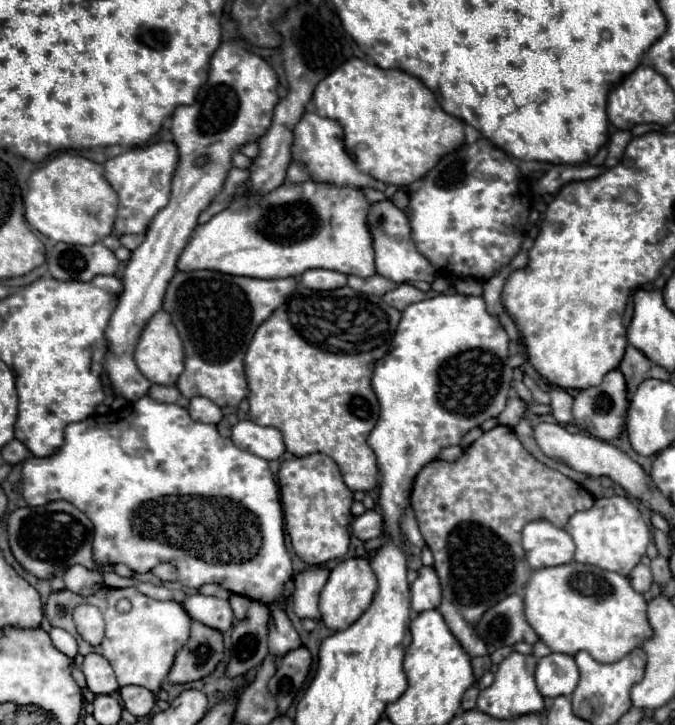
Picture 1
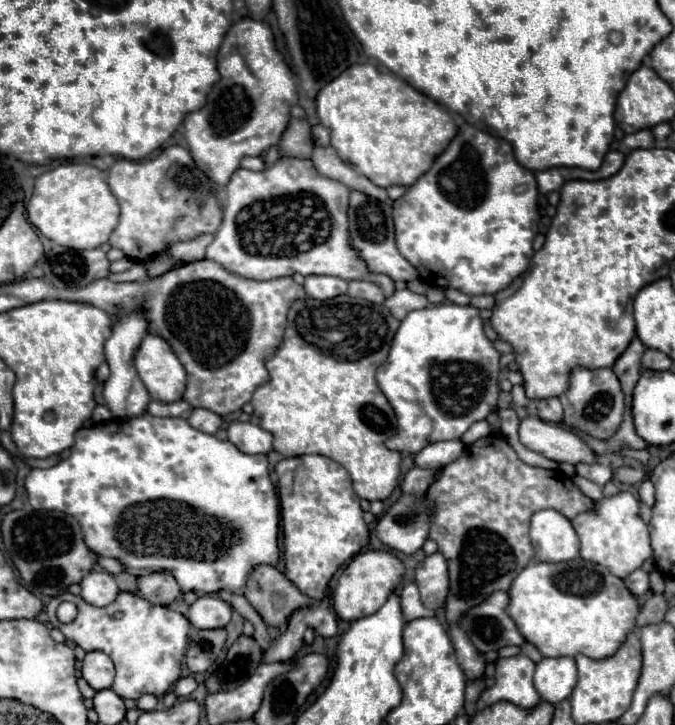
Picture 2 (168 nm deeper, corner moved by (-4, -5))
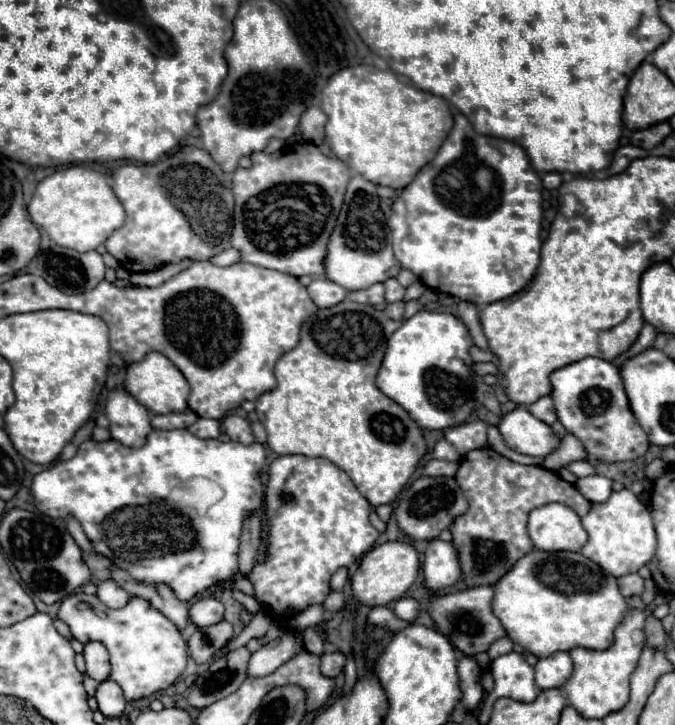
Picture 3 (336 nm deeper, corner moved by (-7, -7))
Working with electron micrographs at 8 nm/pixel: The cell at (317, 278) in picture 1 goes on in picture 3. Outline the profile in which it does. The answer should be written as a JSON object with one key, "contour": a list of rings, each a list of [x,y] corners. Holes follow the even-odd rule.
{"contour":[[[314,278],[308,286],[308,294],[318,308],[324,308],[324,306],[334,306],[336,302],[342,302],[348,290],[328,278]]]}

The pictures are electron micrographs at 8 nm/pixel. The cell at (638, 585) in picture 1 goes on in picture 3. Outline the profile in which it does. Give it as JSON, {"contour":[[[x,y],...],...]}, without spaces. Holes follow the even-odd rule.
{"contour":[[[626,574],[624,578],[618,578],[618,586],[626,598],[640,596],[644,590],[644,578],[640,574]]]}

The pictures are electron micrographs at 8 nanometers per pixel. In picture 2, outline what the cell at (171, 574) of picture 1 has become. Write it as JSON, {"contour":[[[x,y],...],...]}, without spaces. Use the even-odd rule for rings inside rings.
{"contour":[[[165,572],[139,576],[137,588],[141,596],[145,596],[151,604],[157,604],[157,606],[169,606],[175,598],[181,596],[177,580]]]}

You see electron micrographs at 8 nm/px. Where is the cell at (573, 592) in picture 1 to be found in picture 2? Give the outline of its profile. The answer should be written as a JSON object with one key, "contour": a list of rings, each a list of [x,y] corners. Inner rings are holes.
{"contour":[[[577,556],[567,562],[535,562],[523,568],[509,588],[507,612],[521,636],[531,642],[541,656],[585,654],[601,660],[613,656],[625,636],[635,628],[639,606],[621,578]]]}

